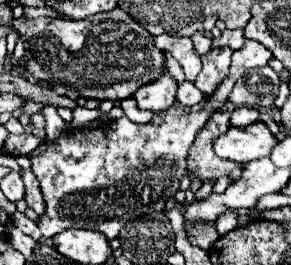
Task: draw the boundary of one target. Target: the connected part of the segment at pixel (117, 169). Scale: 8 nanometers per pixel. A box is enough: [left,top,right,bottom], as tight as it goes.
[30,41,272,241]

